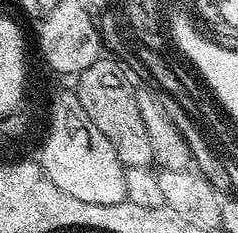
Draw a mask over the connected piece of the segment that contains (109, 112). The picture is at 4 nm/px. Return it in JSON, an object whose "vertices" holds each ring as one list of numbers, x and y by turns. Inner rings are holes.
{"vertices":[[105,56,98,58,95,64,91,64,91,68,87,68,83,73,76,75,75,93,77,99,79,104,83,104,83,112,91,120,91,124,95,124,95,128,99,128,99,132,103,132,103,136,107,136,107,140,111,140,111,148,115,148,119,160,126,168,149,166,153,162,151,140,147,136,147,128,143,125,143,116,139,116,137,90,125,79,124,72,115,63,108,62,107,58]]}

